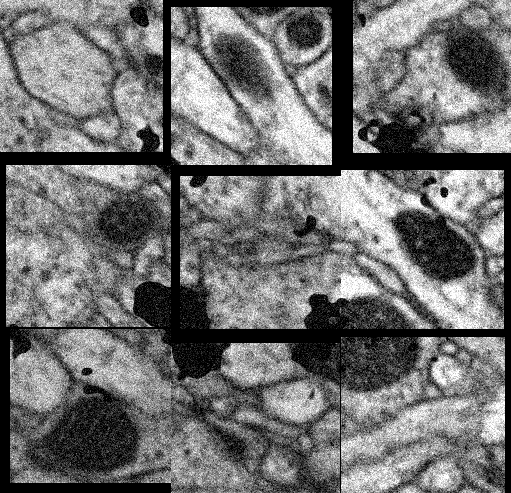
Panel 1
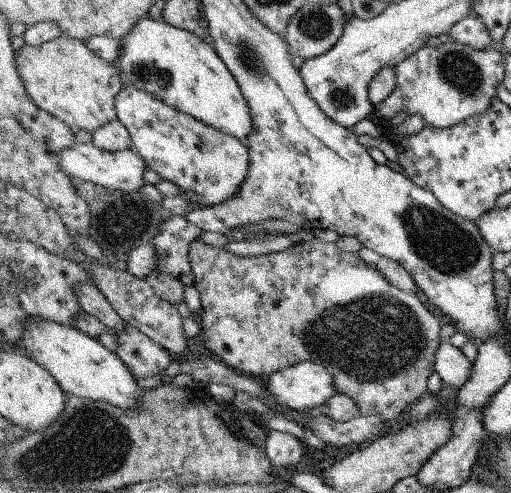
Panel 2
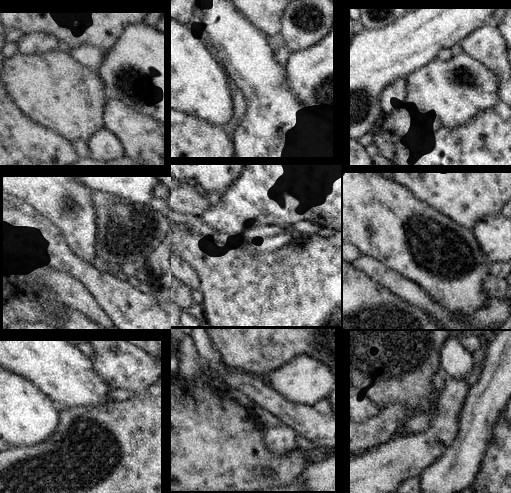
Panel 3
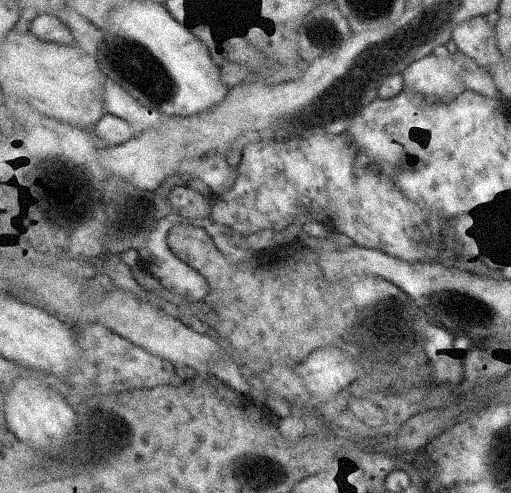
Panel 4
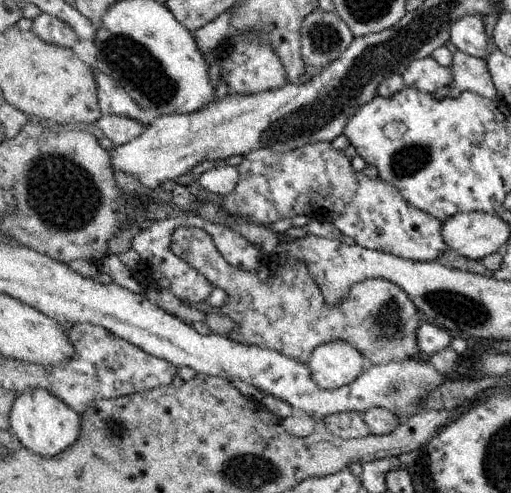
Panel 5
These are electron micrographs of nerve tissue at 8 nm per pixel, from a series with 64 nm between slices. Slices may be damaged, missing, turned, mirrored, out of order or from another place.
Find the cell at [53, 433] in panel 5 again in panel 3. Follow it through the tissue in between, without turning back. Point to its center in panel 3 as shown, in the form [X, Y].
[25, 416]

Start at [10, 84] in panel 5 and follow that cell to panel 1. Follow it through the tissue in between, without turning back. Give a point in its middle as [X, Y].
[60, 65]

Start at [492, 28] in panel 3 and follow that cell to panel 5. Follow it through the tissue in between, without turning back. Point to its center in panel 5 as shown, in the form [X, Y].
[469, 35]

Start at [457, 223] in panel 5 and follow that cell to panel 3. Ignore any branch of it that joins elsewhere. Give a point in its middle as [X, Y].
[505, 238]

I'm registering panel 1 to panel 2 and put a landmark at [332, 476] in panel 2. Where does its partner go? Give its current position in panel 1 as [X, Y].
[331, 490]

